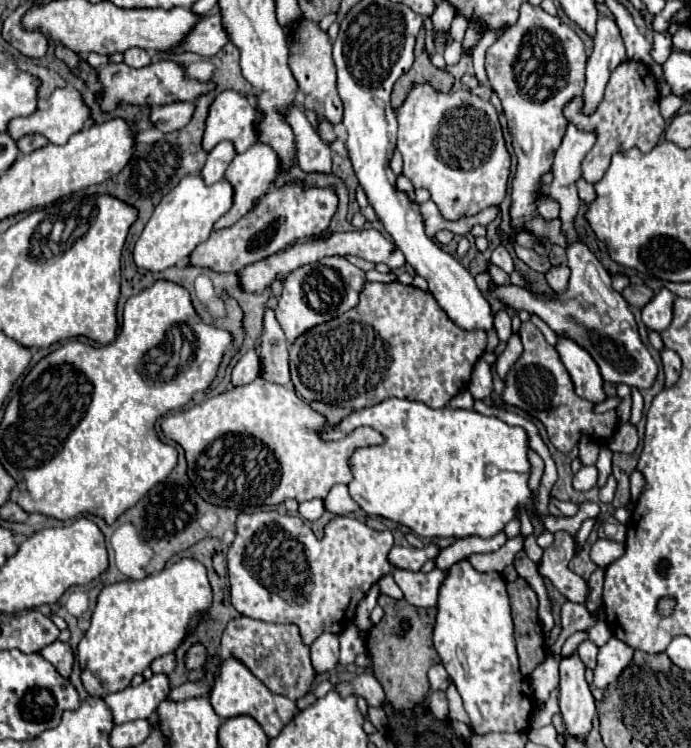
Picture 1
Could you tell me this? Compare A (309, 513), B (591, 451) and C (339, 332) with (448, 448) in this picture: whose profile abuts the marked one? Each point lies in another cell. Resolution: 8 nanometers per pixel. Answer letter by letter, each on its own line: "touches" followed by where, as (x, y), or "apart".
A: apart
B: apart
C: touches (403, 398)

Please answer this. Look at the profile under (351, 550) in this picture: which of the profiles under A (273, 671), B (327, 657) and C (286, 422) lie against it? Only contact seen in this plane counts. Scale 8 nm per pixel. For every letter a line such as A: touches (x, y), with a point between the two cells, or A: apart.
A: touches (279, 623)
B: touches (321, 634)
C: touches (253, 510)

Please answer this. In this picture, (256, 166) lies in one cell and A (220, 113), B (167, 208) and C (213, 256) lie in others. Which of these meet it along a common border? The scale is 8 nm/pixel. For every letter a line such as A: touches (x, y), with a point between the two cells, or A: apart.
A: touches (248, 148)
B: touches (231, 203)
C: touches (235, 222)

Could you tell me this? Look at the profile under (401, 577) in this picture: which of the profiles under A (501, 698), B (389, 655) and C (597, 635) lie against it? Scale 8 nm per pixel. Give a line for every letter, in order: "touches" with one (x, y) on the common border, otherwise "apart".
A: touches (439, 587)
B: touches (417, 606)
C: apart

